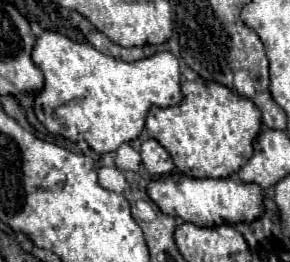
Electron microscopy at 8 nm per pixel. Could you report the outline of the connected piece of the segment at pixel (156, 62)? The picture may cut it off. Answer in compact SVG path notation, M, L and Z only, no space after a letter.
M44 31L32 49L32 61L44 73L44 85L34 93L34 113L38 121L54 135L62 135L70 141L84 139L96 153L116 151L122 143L136 139L146 121L146 113L152 105L174 107L182 101L180 91L180 69L178 59L172 53L156 53L152 57L126 63L96 51L90 43L76 43L62 33Z

